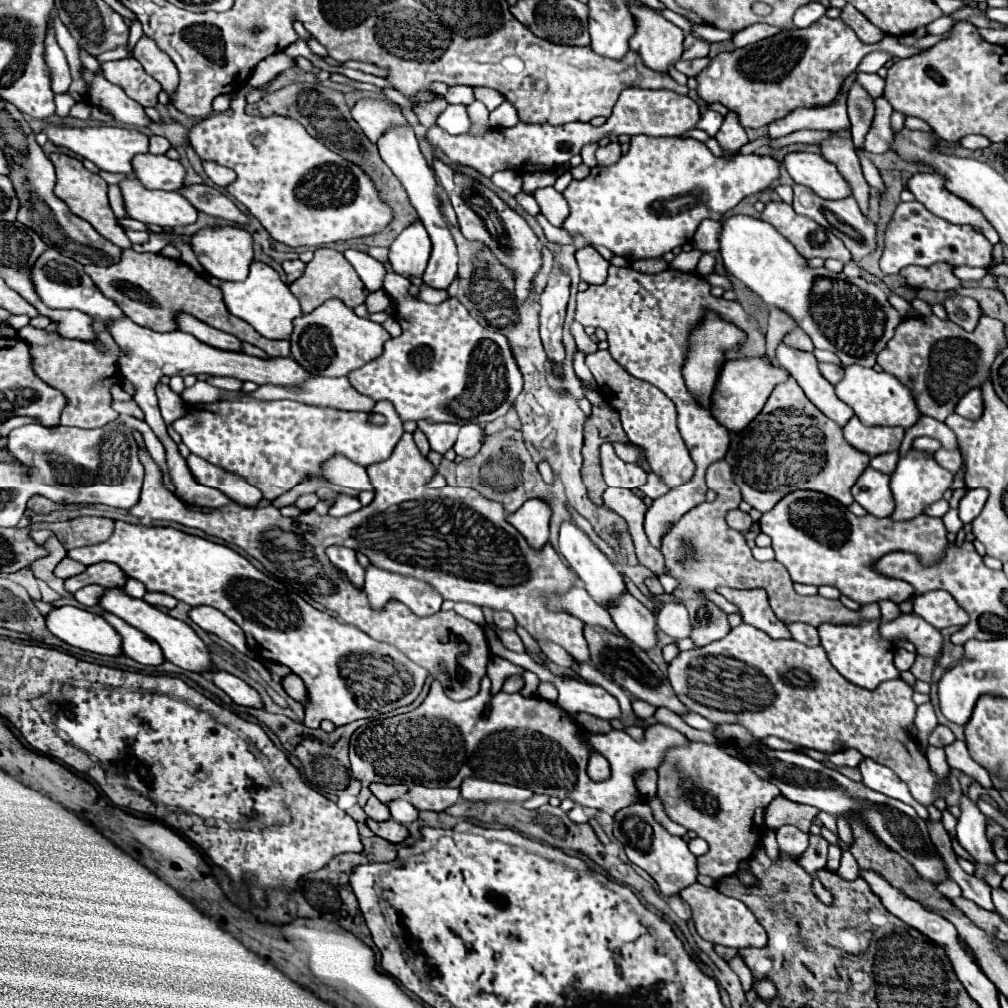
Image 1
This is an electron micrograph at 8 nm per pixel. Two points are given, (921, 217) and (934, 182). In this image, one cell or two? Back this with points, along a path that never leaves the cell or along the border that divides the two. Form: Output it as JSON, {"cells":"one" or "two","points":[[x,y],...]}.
{"cells":"two","points":[[916,200],[923,203],[934,215],[942,217],[946,221],[951,221],[958,225],[973,225],[976,228]]}

